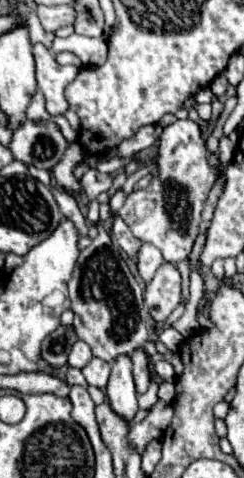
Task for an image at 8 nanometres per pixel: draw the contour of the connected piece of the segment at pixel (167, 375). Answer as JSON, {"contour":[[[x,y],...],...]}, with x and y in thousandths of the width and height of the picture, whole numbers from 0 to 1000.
{"contour":[[[676,753],[643,757],[643,762],[635,762],[635,774],[643,774],[643,782],[652,782],[676,799],[709,799],[709,795],[717,795],[717,774],[709,774],[709,766],[701,766],[693,757],[676,757]]]}

